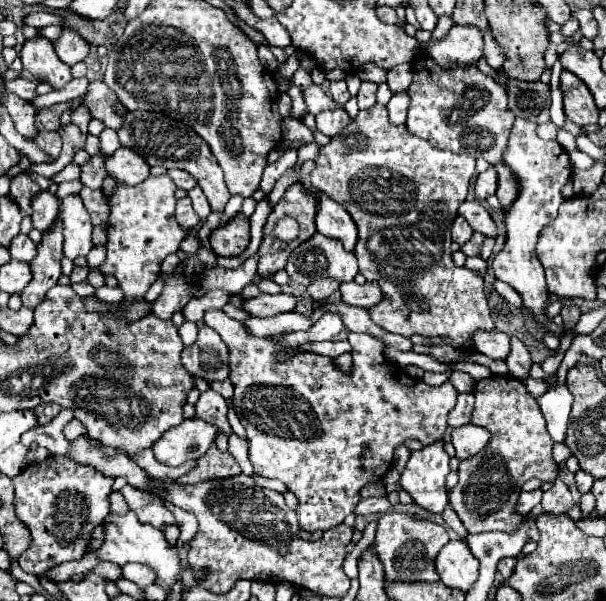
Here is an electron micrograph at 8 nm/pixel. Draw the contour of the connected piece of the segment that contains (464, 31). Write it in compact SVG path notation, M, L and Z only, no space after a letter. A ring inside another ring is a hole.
M453 25L445 39L437 41L437 45L423 43L425 55L433 57L441 67L449 63L475 63L483 55L483 33L471 25Z

